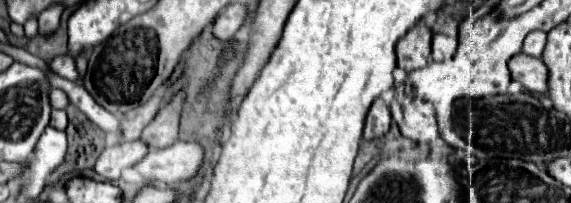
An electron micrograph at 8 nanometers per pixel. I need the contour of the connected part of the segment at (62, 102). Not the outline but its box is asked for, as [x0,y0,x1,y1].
[50,88,68,108]

